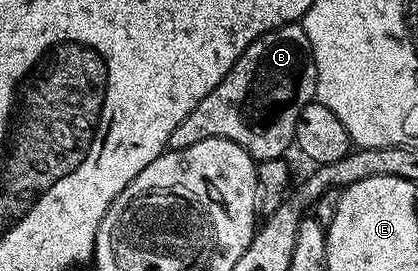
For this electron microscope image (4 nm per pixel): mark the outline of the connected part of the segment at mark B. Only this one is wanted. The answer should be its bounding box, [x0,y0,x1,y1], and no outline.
[167,23,315,162]

